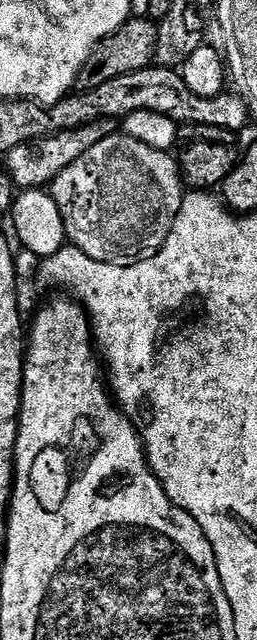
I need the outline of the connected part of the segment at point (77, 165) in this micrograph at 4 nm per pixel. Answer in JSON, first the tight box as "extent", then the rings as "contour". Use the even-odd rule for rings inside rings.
{"extent":[50,134,186,266],"contour":[[[113,134],[102,138],[82,158],[78,158],[58,178],[53,180],[50,191],[58,210],[64,219],[64,229],[69,241],[81,248],[90,258],[114,266],[130,266],[139,260],[153,256],[166,242],[178,210],[186,195],[184,177],[180,174],[180,165],[175,155],[163,152],[136,136]]]}

